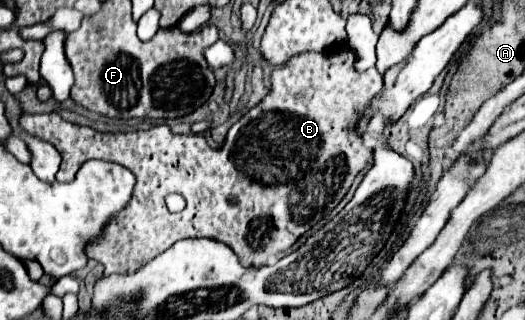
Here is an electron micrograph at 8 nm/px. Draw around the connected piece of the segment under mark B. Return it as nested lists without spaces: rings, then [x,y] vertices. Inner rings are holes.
[[[341,41],[339,45],[335,45],[335,49],[329,49],[329,51],[323,51],[323,53],[299,53],[299,57],[291,57],[291,61],[287,61],[283,67],[275,69],[271,73],[271,91],[267,93],[267,97],[261,103],[257,103],[251,111],[247,111],[243,115],[243,119],[239,119],[229,129],[227,139],[225,139],[221,149],[211,149],[207,145],[207,141],[201,139],[201,135],[173,135],[167,125],[155,125],[155,127],[145,129],[145,131],[129,131],[129,133],[99,133],[99,131],[93,131],[89,127],[73,125],[73,123],[61,119],[61,115],[57,111],[45,113],[45,115],[31,115],[31,113],[25,115],[23,113],[21,119],[19,119],[19,125],[23,127],[25,133],[35,135],[35,137],[43,137],[43,141],[49,141],[61,153],[63,161],[61,161],[61,167],[57,171],[57,181],[73,181],[73,177],[79,171],[79,167],[85,161],[89,161],[89,159],[101,159],[101,161],[113,161],[113,163],[125,165],[135,175],[135,189],[131,193],[131,201],[127,203],[127,209],[123,209],[123,213],[117,213],[111,221],[107,221],[107,229],[97,237],[97,241],[91,241],[87,245],[87,257],[103,263],[107,275],[109,273],[133,273],[139,267],[143,267],[145,263],[149,263],[153,257],[157,257],[159,253],[167,251],[175,241],[187,239],[187,237],[209,237],[209,239],[221,241],[221,243],[225,243],[225,245],[229,245],[233,249],[233,253],[237,255],[237,259],[239,259],[239,263],[243,267],[261,267],[261,265],[265,265],[267,259],[285,253],[305,231],[309,231],[311,225],[315,225],[325,213],[329,213],[345,197],[345,193],[351,187],[351,183],[357,177],[357,173],[373,157],[373,153],[363,147],[361,137],[355,135],[355,123],[357,123],[357,111],[367,107],[371,103],[371,97],[375,97],[381,89],[383,89],[383,77],[379,77],[377,69],[357,71],[355,69],[355,51],[347,45],[347,41]],[[169,193],[179,193],[179,195],[185,197],[187,207],[181,213],[169,213],[167,211],[163,199]]]

